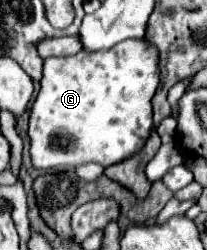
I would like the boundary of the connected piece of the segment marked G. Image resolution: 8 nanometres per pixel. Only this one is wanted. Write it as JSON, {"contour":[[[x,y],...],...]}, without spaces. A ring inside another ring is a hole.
{"contour":[[[130,38],[106,52],[78,52],[64,58],[46,58],[40,90],[30,108],[28,138],[30,160],[34,168],[54,166],[82,166],[82,164],[118,164],[138,154],[154,130],[152,120],[152,96],[160,86],[158,48],[146,38]]]}

